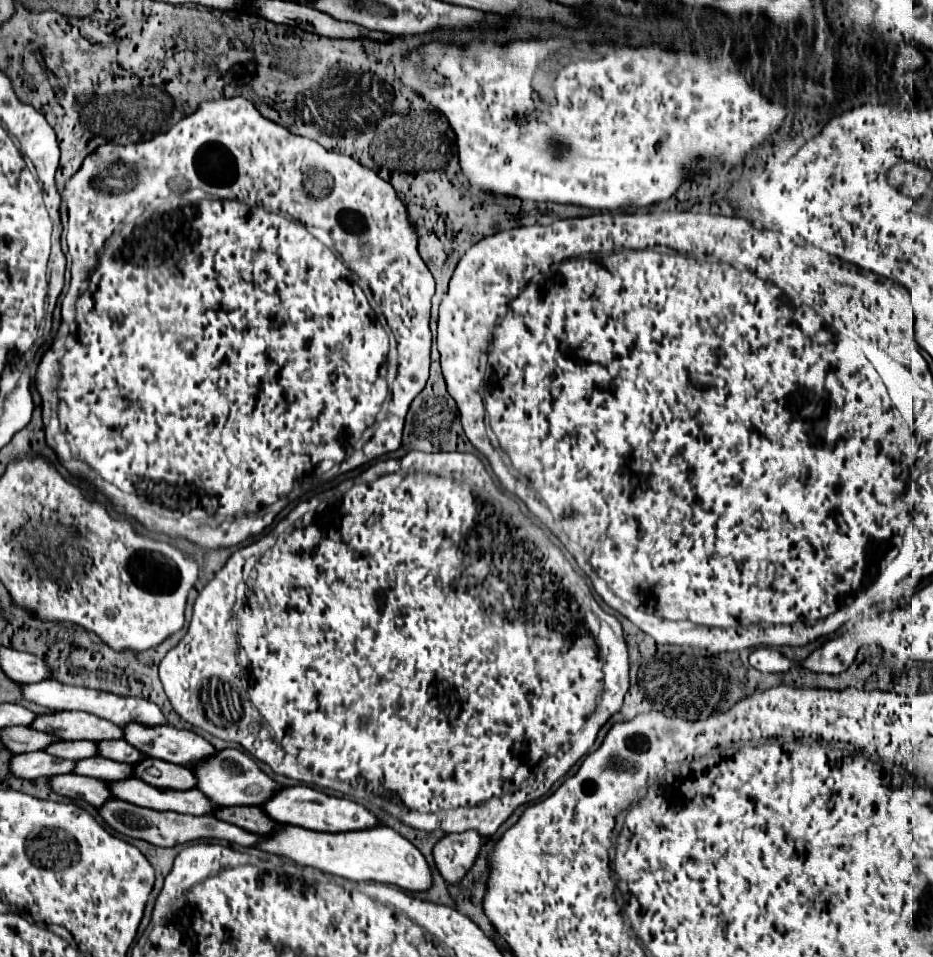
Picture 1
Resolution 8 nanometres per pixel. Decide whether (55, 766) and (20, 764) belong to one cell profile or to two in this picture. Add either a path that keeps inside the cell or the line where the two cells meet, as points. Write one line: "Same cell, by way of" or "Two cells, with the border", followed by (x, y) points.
Same cell, by way of (37, 771)

